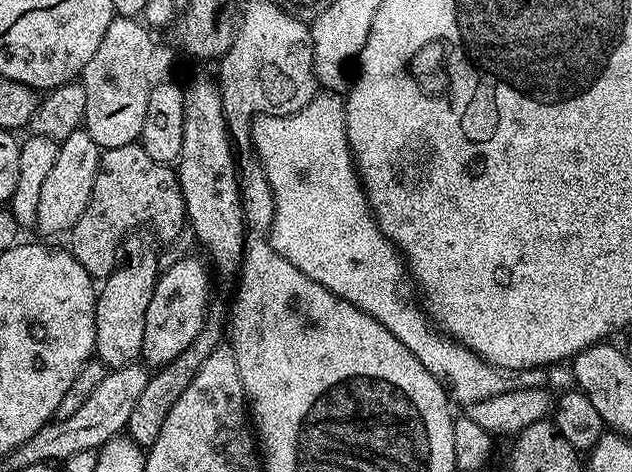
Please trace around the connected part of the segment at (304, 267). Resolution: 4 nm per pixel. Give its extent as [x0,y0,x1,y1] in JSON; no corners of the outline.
[251,89,547,405]

